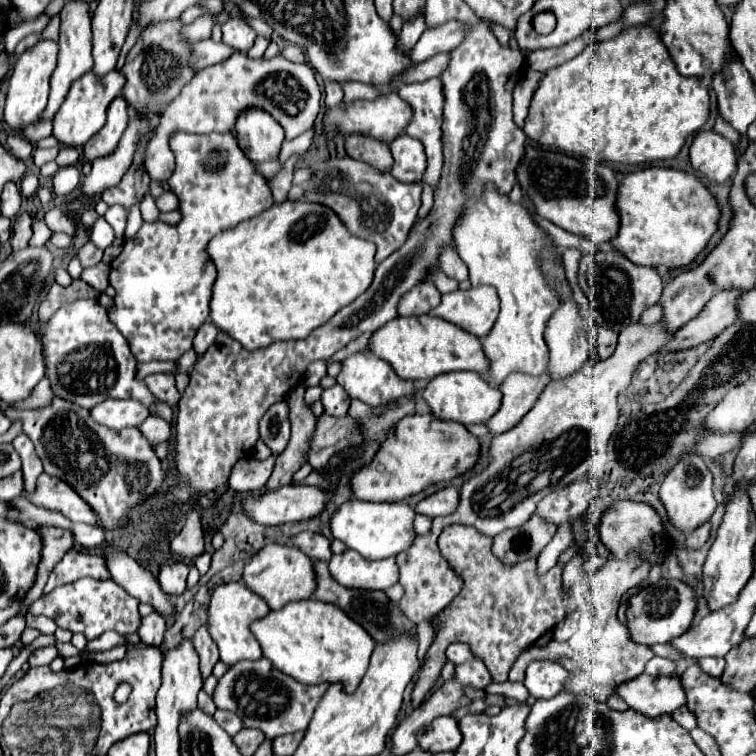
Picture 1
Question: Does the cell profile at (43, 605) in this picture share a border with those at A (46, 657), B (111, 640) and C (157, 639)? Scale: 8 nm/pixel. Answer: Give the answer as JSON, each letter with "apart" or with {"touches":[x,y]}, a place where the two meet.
{"A":"apart","B":{"touches":[107,631]},"C":{"touches":[139,624]}}

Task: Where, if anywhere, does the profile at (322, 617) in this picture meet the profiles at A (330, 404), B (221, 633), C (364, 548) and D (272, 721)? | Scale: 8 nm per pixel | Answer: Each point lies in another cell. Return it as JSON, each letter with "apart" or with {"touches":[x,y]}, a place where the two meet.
{"A":"apart","B":{"touches":[254,634]},"C":"apart","D":{"touches":[291,675]}}

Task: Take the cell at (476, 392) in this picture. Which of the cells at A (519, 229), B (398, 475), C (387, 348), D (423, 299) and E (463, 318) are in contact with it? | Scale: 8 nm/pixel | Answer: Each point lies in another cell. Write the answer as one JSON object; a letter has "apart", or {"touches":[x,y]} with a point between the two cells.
{"A":{"touches":[489,383]},"B":{"touches":[446,420]},"C":{"touches":[453,371]},"D":"apart","E":"apart"}

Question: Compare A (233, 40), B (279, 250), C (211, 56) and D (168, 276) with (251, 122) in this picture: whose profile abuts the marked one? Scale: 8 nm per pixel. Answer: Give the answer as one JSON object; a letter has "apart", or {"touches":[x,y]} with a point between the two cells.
{"A":"apart","B":"apart","C":"apart","D":{"touches":[242,149]}}

